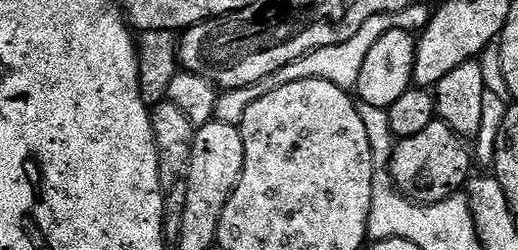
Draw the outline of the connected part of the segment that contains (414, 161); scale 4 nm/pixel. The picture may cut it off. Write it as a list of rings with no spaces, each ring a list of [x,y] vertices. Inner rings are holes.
[[[439,119],[432,121],[430,127],[425,127],[419,135],[401,137],[395,142],[392,150],[392,164],[390,172],[395,188],[399,189],[409,201],[422,205],[437,205],[439,201],[447,201],[455,197],[467,186],[472,171],[472,153],[467,149],[465,138],[454,132],[445,121]]]

